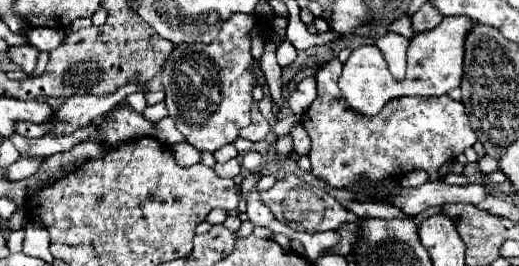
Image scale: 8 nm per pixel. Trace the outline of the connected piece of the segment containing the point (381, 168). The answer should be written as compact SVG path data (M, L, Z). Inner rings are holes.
M337 58L319 68L315 74L319 94L307 114L303 114L303 128L313 142L309 154L313 164L311 172L333 188L345 188L359 178L381 182L391 174L407 174L417 168L423 168L429 174L429 180L437 180L437 170L443 162L457 158L477 140L463 104L451 100L447 94L439 98L395 98L385 104L379 116L355 116L355 112L347 112L347 104L343 104L343 98L339 96L339 76L341 62Z

